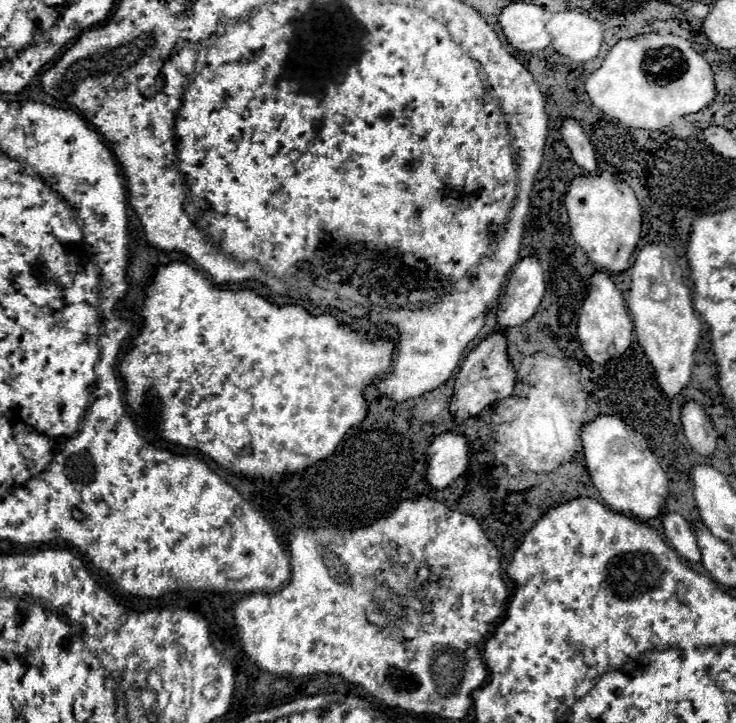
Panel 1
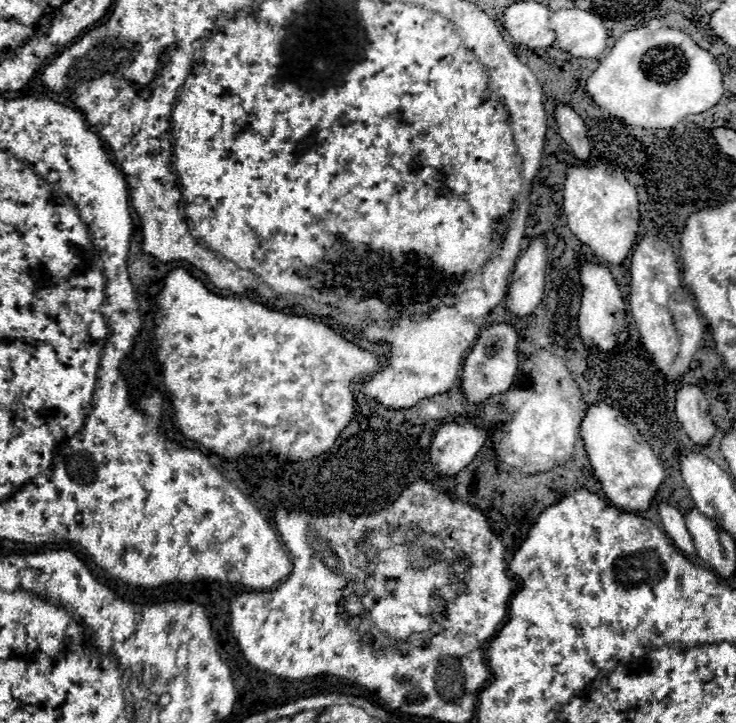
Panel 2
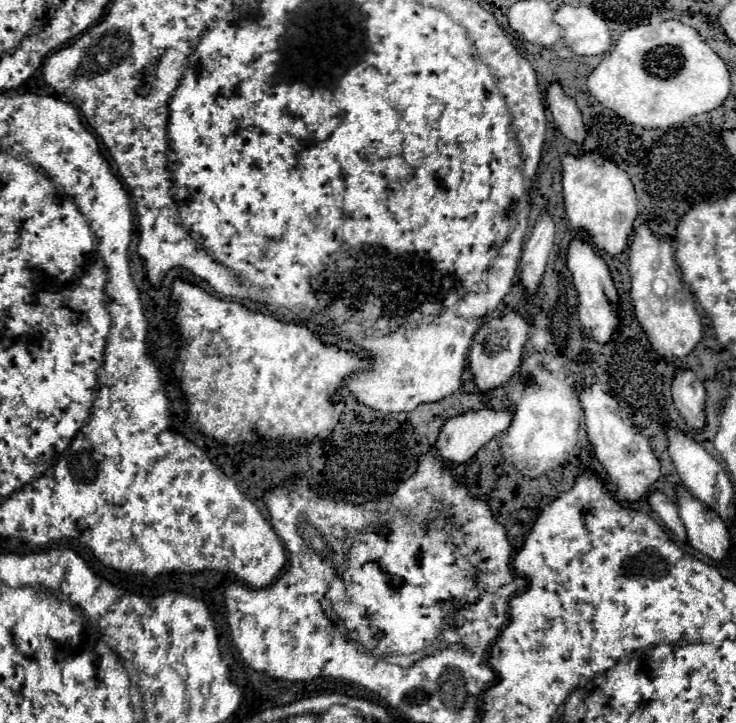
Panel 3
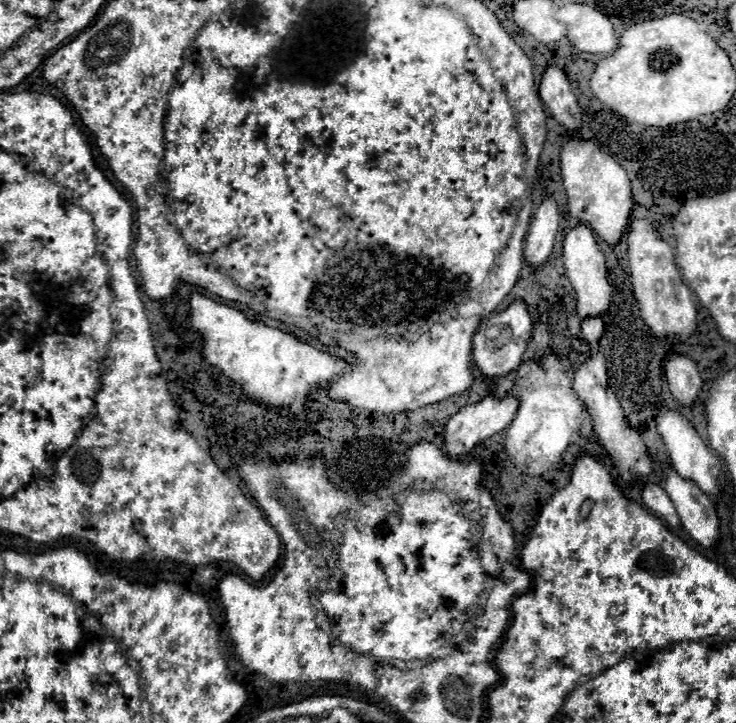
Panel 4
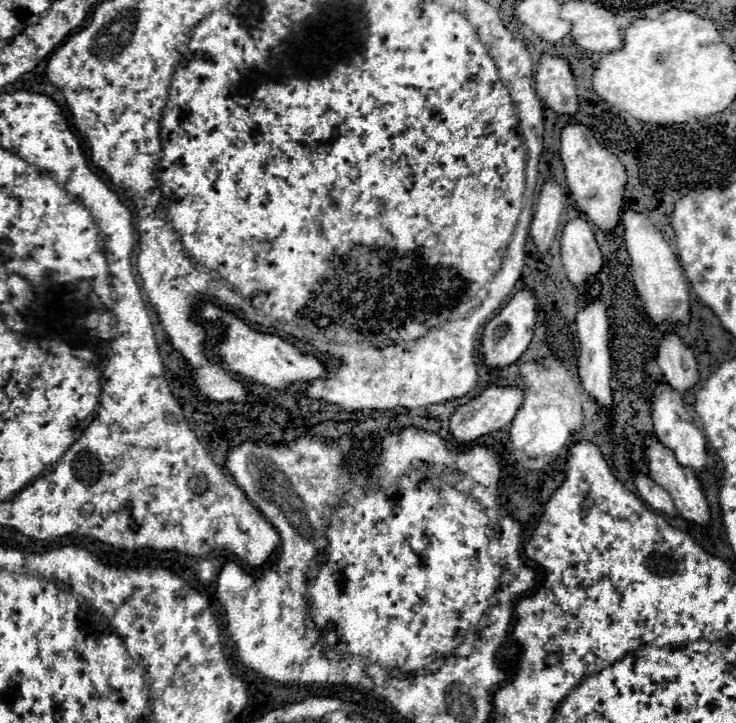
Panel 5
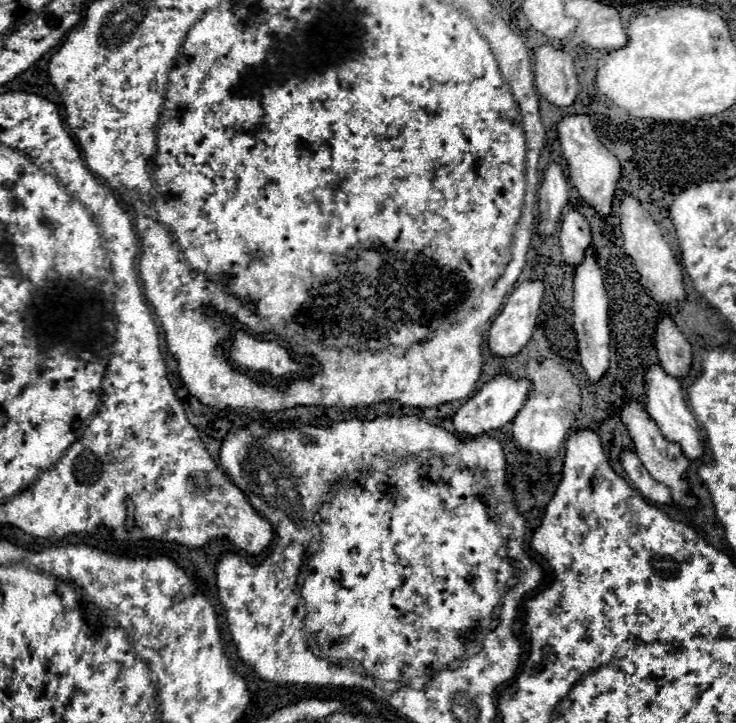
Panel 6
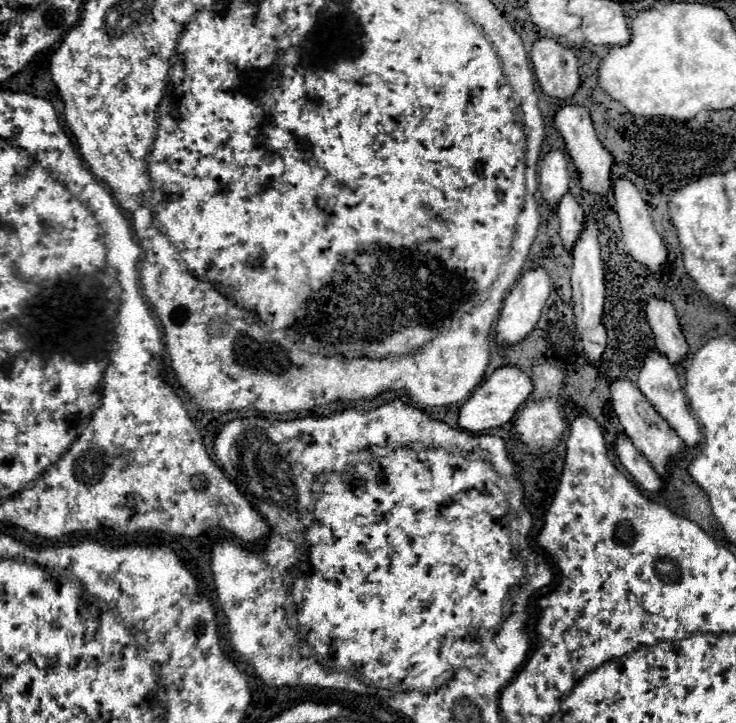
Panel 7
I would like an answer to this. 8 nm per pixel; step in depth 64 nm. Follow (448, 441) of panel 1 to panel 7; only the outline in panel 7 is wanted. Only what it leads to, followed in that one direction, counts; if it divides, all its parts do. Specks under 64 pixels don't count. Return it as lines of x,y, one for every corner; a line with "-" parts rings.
502,366
494,374
490,374
488,380
482,382
466,400
466,404
460,408
458,426
460,430
468,430
468,432
482,432
488,428
502,426
512,420
516,410
528,400
530,394
532,394
532,380
518,368

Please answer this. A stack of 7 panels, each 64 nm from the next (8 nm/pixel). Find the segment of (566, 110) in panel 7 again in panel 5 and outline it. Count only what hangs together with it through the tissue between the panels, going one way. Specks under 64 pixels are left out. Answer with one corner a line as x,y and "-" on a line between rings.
570,122
562,128
562,144
560,144
560,158
564,164
566,186
572,192
576,210
584,212
586,218
596,224
600,230
612,234
620,224
622,208
624,208
624,188
626,188
626,170
620,160
604,150
592,132
582,126

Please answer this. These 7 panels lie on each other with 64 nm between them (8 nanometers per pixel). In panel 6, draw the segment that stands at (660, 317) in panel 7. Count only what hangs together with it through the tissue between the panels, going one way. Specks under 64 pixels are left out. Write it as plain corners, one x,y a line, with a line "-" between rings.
664,314
658,320
656,350
658,350
658,360
668,376
678,378
680,382
690,376
692,346
688,344
688,340
682,336
682,332
676,328
676,324
670,320
668,314

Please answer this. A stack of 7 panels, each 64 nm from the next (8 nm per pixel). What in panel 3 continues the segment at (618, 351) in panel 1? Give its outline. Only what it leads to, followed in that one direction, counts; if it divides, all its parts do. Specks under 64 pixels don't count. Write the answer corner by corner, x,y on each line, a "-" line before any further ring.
578,238
578,240
570,242
566,264
568,264
568,270
572,272
574,286
578,290
578,322
580,322
584,336
598,344
610,342
610,338
618,326
618,310
616,310
618,290
612,282
606,262
594,252
592,244
586,238

